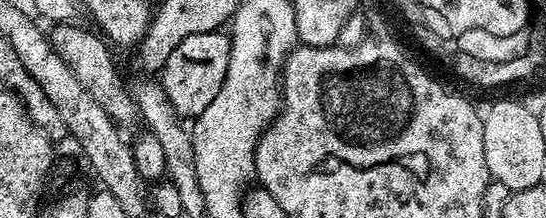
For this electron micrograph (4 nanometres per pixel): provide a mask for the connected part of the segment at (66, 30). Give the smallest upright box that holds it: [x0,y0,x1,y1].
[48,25,140,128]

